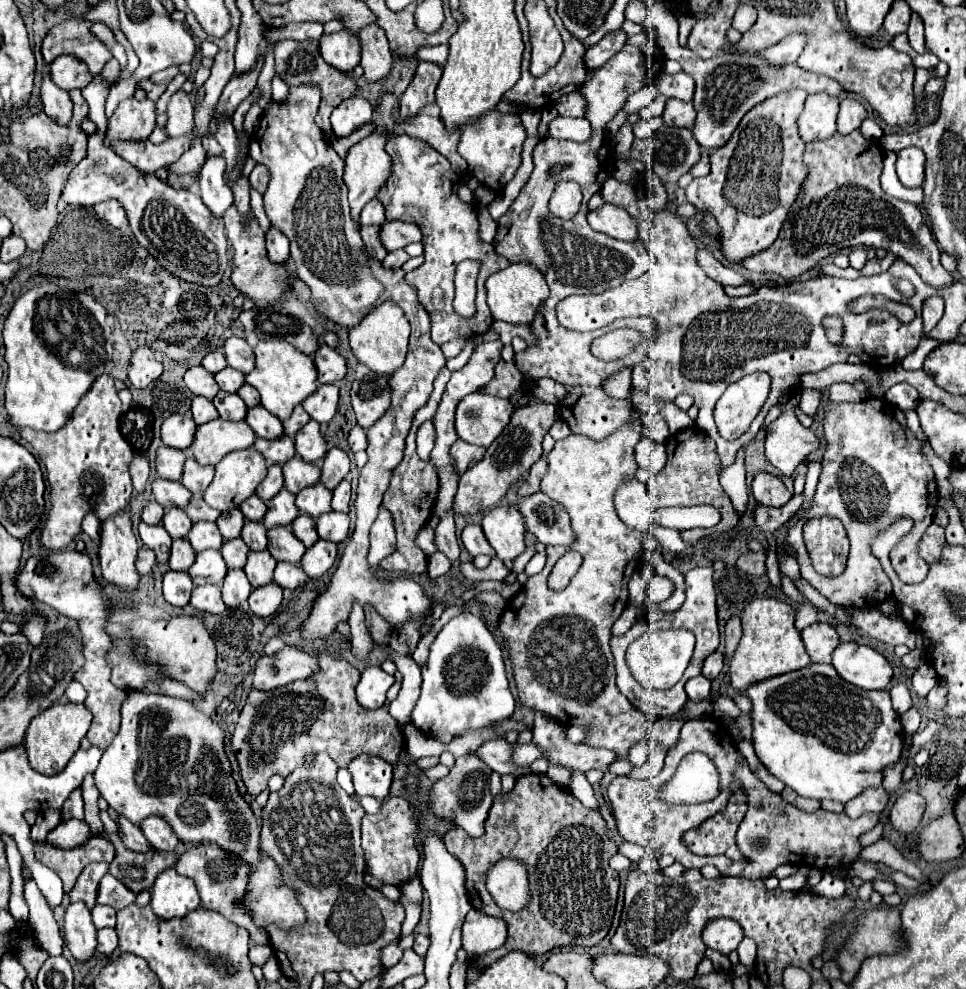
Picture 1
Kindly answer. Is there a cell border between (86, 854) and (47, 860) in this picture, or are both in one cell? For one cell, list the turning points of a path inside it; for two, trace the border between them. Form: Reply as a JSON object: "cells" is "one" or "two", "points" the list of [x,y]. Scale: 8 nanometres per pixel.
{"cells":"one","points":[[72,858],[58,865]]}

